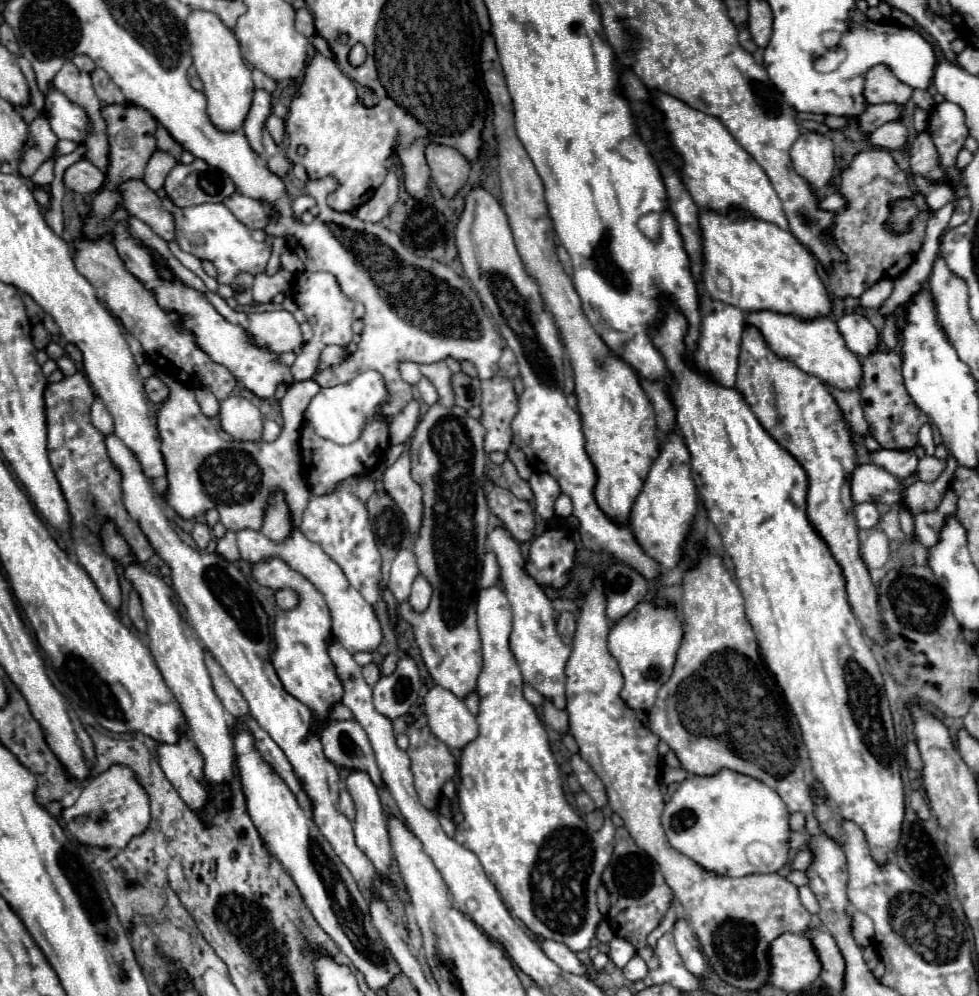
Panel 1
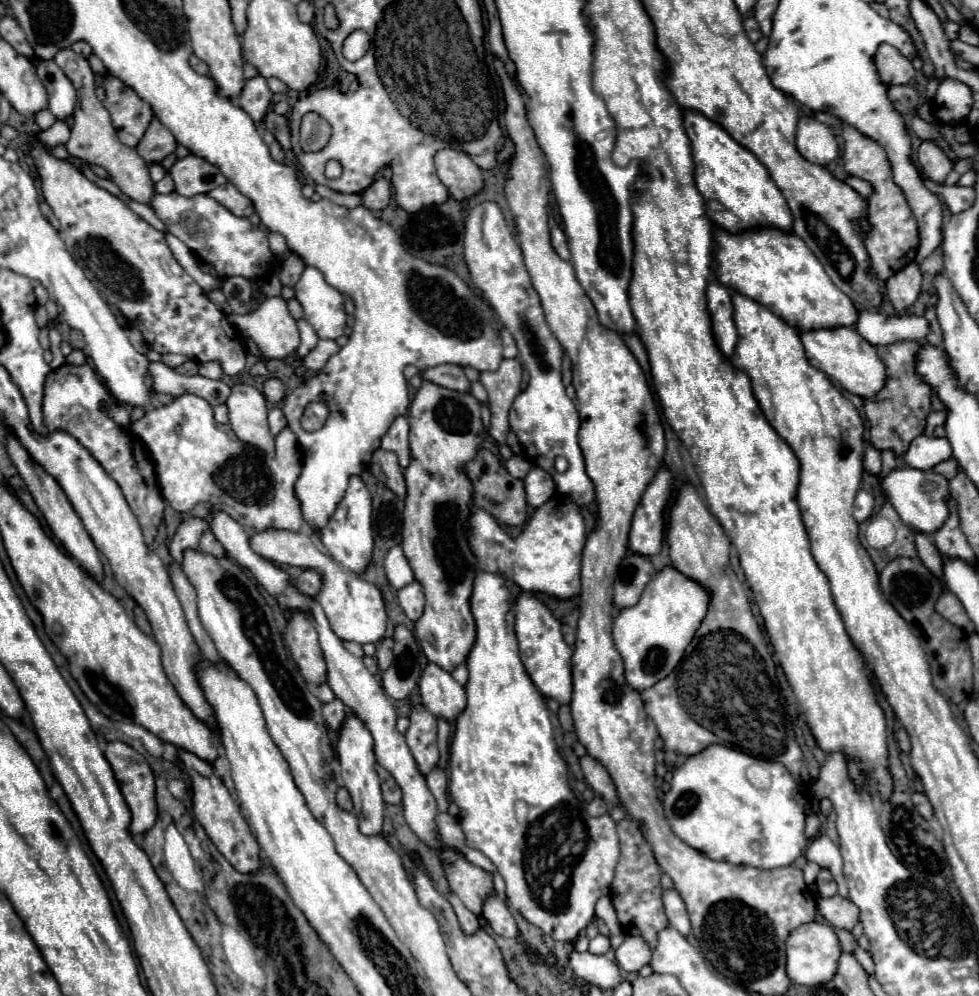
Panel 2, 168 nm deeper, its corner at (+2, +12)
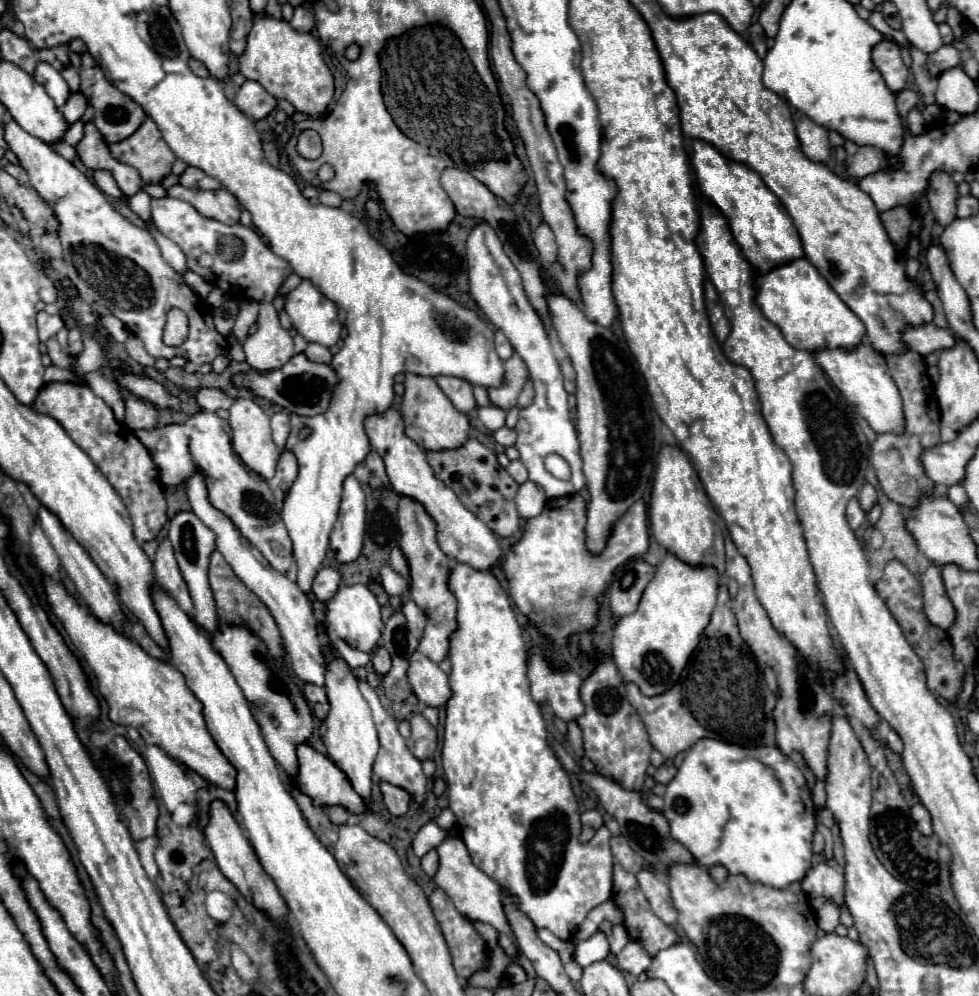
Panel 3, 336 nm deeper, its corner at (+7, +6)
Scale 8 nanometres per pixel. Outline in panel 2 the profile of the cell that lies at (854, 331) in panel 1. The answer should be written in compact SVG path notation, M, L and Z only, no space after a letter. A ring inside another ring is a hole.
M861 310L859 322L855 324L855 330L873 346L881 344L893 344L901 340L925 340L927 320L923 316L883 316L879 312Z

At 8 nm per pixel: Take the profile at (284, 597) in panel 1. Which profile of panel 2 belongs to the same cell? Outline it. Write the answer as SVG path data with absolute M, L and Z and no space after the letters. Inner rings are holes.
M305 570L297 580L295 580L297 588L301 588L301 592L309 592L309 596L317 596L321 590L321 574L317 570Z

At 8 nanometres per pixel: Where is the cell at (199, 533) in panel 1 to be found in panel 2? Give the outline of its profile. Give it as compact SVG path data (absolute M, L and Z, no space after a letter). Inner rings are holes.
M207 530L207 532L203 534L201 544L199 544L199 550L205 552L205 554L211 554L211 556L215 556L215 558L223 558L223 556L225 556L225 548L217 542L217 538L213 536L211 530Z

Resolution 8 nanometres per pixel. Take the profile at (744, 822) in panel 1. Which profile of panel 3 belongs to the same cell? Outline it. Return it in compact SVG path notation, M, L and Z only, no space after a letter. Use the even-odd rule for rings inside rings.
M702 738L686 752L678 774L670 784L666 784L662 814L670 824L672 838L690 850L700 866L712 868L722 864L730 874L744 874L752 882L786 888L788 884L804 878L812 860L816 808L812 802L806 802L802 794L810 794L802 772L778 748L750 750Z

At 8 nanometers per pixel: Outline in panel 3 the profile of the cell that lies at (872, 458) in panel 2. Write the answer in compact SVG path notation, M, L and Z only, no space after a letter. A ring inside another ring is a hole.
M866 482L866 484L862 486L860 494L858 494L858 500L860 500L860 506L868 512L868 510L874 506L874 502L876 502L876 488Z

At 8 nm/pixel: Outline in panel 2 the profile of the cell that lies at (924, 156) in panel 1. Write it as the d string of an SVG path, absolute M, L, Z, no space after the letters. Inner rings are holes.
M925 140L919 146L917 156L919 156L919 164L921 164L921 170L923 170L925 178L935 182L935 184L943 184L947 174L953 170L953 162L943 154L941 148L937 148L929 140Z

